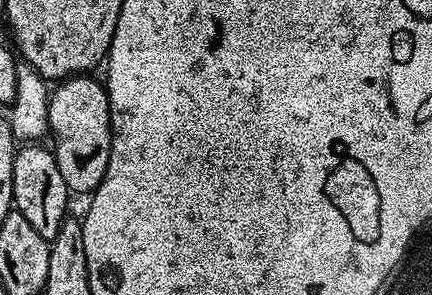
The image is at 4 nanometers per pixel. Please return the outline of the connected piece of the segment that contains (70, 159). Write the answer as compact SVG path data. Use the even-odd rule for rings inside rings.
M76 76L62 79L59 87L51 90L49 100L49 134L55 137L53 153L57 168L65 179L68 191L93 192L109 168L111 151L111 102L107 99L107 87L95 76Z

